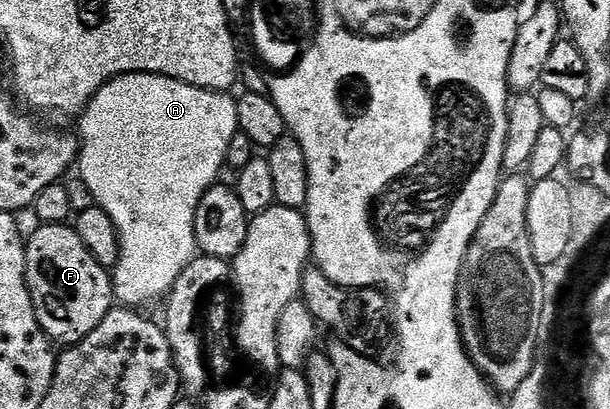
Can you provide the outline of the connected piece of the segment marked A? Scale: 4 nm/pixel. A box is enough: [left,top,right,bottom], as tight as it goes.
[78,71,240,309]

